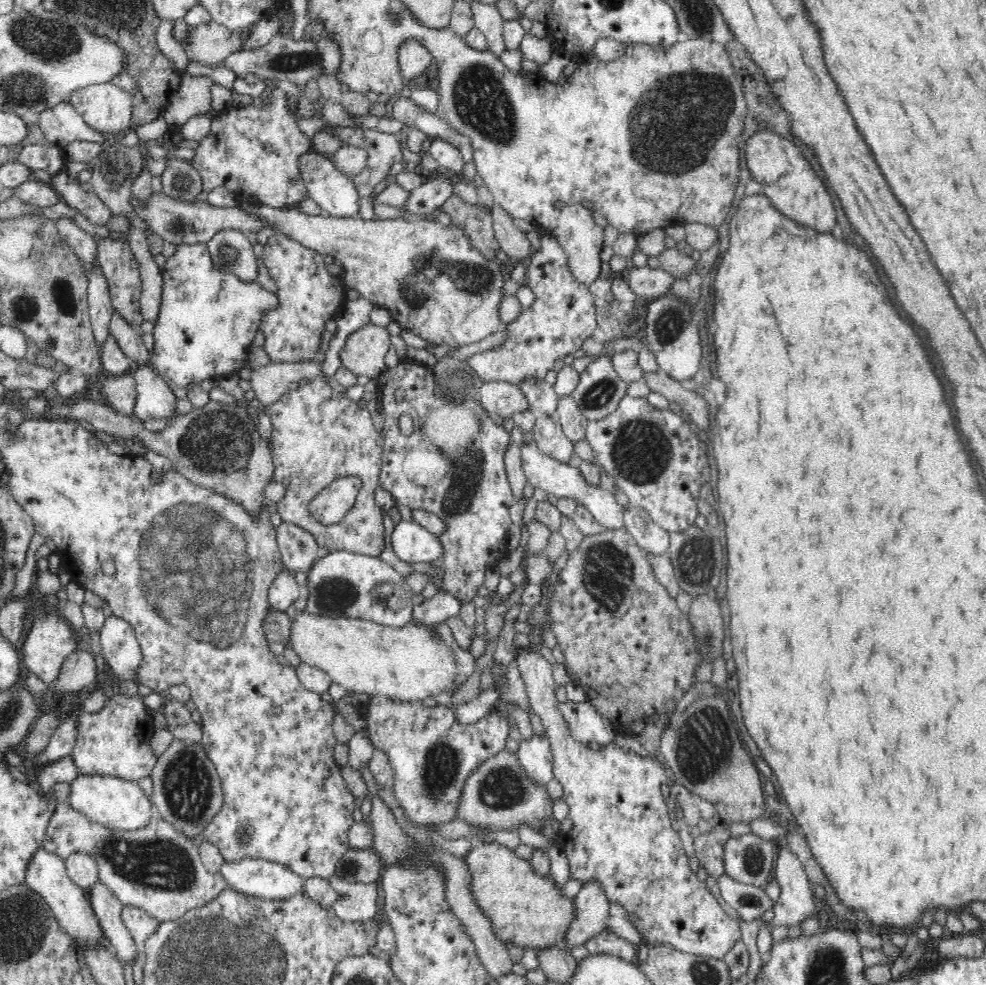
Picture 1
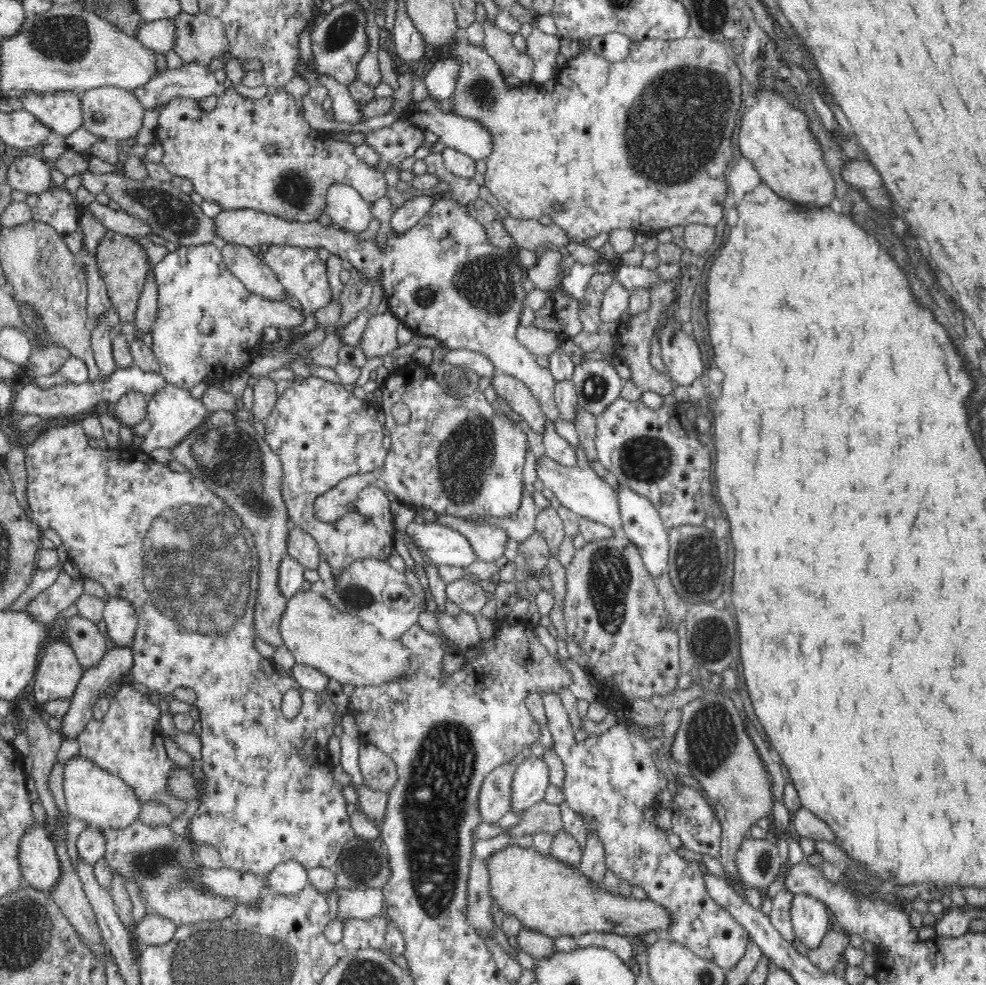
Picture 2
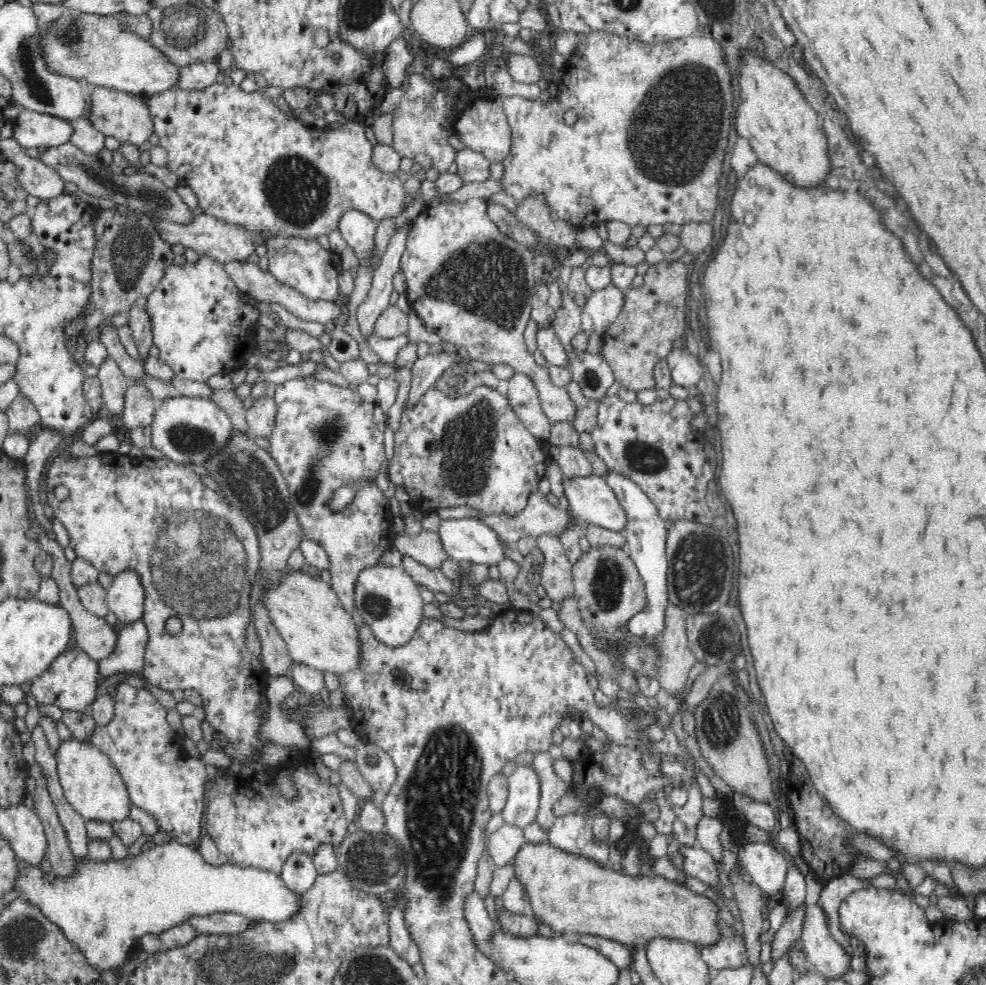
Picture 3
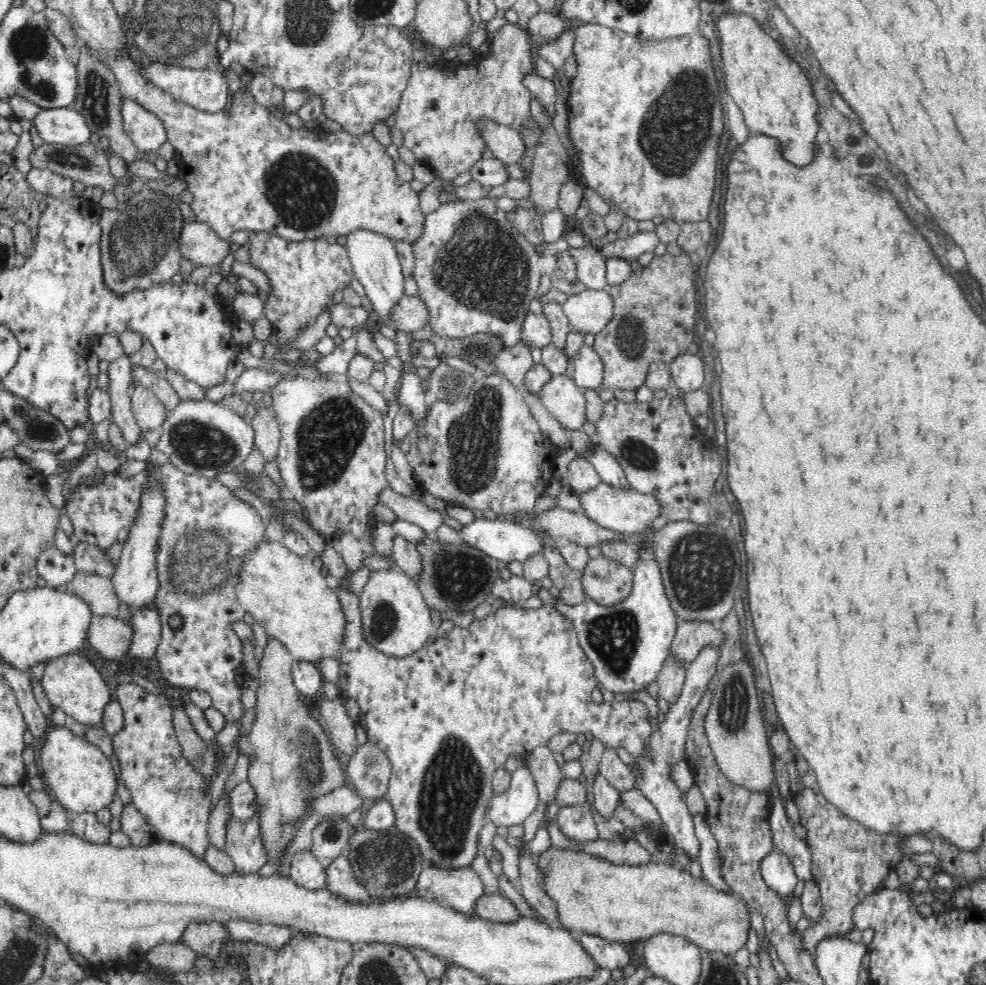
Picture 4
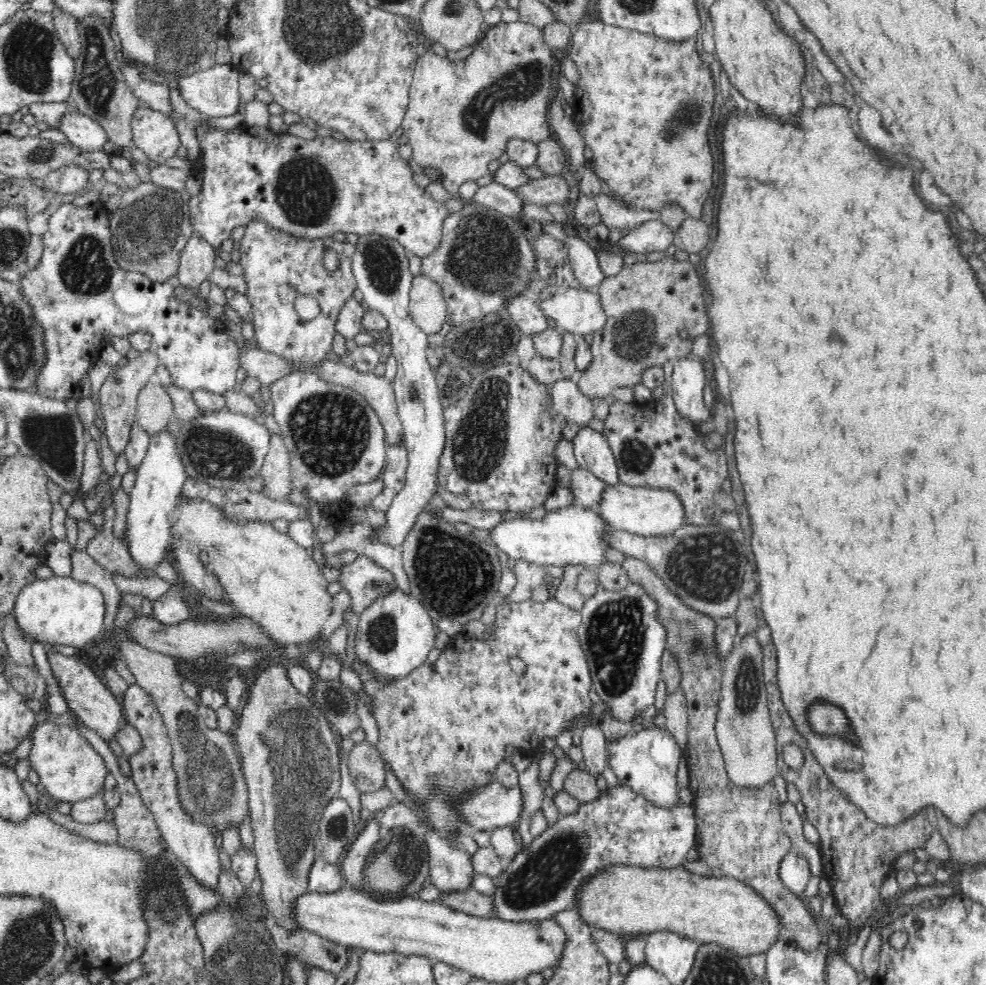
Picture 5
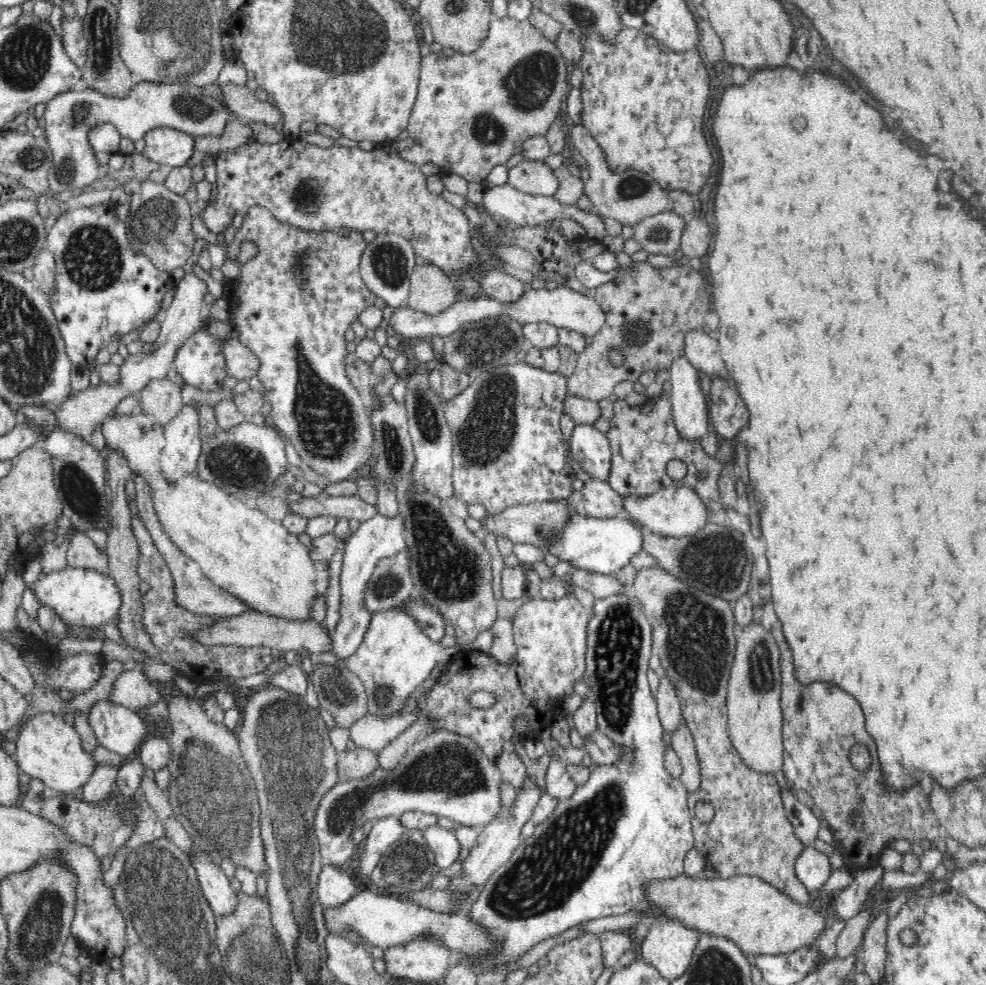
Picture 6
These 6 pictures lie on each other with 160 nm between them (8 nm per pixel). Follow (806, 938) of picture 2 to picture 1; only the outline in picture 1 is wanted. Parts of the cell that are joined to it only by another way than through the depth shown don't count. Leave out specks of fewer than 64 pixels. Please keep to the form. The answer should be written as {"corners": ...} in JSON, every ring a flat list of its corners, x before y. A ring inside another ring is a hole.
{"corners":[[778,843,776,881,780,883,780,896,775,900,772,924,798,926,806,918,816,918,820,905,812,895,812,884,802,863,791,850]]}

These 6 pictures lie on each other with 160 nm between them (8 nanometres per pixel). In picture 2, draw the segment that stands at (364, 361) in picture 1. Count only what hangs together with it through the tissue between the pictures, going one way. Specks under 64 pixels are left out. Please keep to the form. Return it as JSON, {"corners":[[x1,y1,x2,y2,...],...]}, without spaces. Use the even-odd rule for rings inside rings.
{"corners":[[390,310,385,313,376,313,368,319,358,344,360,349,364,351,366,358,390,354,398,347,400,323,400,319]]}

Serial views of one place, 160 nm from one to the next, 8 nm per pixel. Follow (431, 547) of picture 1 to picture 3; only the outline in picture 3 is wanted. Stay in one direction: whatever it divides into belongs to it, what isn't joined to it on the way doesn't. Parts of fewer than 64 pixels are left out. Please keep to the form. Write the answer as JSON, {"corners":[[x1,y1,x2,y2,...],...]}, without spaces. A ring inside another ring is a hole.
{"corners":[[472,517,442,518,438,535,448,558,458,562,490,566,507,558,498,533,484,520]]}

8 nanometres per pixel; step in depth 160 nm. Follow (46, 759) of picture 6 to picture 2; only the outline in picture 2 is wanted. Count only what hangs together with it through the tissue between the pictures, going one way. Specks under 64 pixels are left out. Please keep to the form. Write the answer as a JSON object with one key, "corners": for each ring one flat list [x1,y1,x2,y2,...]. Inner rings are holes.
{"corners":[[78,754,63,766,63,793,71,816,98,829,123,829,139,820,141,802,135,790,120,777,106,772,92,760]]}

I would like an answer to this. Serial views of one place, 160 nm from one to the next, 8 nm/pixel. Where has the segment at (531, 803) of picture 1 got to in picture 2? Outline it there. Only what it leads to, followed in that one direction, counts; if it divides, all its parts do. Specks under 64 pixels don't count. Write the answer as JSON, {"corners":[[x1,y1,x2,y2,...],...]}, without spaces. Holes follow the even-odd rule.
{"corners":[[512,761,504,762,484,778,478,794,478,810,484,822,494,824,511,810,513,776,516,769]]}

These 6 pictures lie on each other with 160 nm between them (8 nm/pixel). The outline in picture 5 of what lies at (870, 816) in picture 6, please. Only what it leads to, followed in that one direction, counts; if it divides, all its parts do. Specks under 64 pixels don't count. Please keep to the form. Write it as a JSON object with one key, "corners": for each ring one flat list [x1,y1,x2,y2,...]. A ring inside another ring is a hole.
{"corners":[[772,640,763,649,763,654,762,671,764,671,764,686,768,693,770,717,776,735,779,775,786,783,795,784,801,795,806,810,803,816,815,825,820,834,818,846,822,856,823,877,830,883,837,913,846,917,846,923,856,931,880,906,882,902,880,887,888,872,896,864,896,860,907,850,924,849,926,840,930,838,934,828,930,824,926,809,920,809,910,819,904,819,897,825,882,826,866,817,866,813,860,810,860,807,856,807,842,791,833,788,834,783,828,779,820,763,816,762,816,757,808,749,804,735,796,729,782,701,776,679,777,651],[814,701,808,710,810,727,816,734,839,734,850,736,851,720,847,718,845,711,838,706,829,706,822,701],[788,744,799,746,804,754,805,761,798,770,791,769,784,763,782,750]]}

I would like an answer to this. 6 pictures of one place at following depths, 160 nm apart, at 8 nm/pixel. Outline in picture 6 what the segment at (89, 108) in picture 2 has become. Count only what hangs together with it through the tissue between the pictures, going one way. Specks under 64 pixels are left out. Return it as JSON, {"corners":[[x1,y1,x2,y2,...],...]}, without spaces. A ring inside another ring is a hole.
{"corners":[[156,128,145,136,144,155,159,165,185,166,194,154,194,138,170,128]]}

